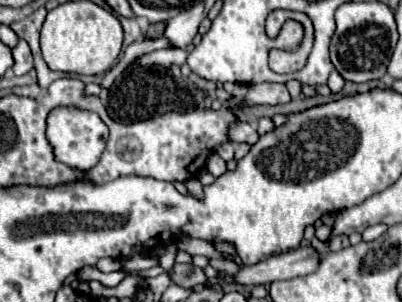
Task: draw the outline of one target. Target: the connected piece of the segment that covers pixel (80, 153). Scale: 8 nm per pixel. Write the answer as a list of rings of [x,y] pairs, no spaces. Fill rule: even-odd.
[[[56,108],[48,116],[46,136],[54,148],[56,160],[66,162],[78,170],[88,170],[98,162],[104,150],[104,142],[108,138],[108,126],[94,112],[84,112],[76,108]]]

